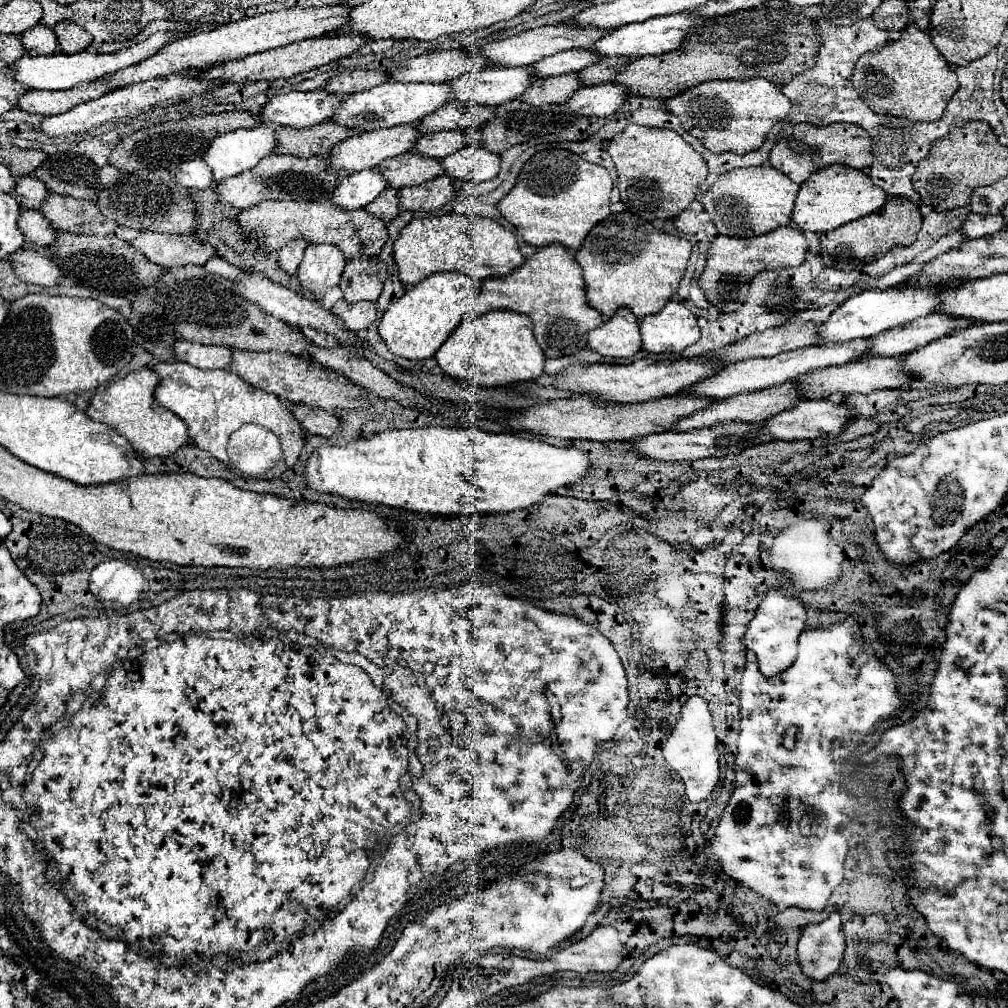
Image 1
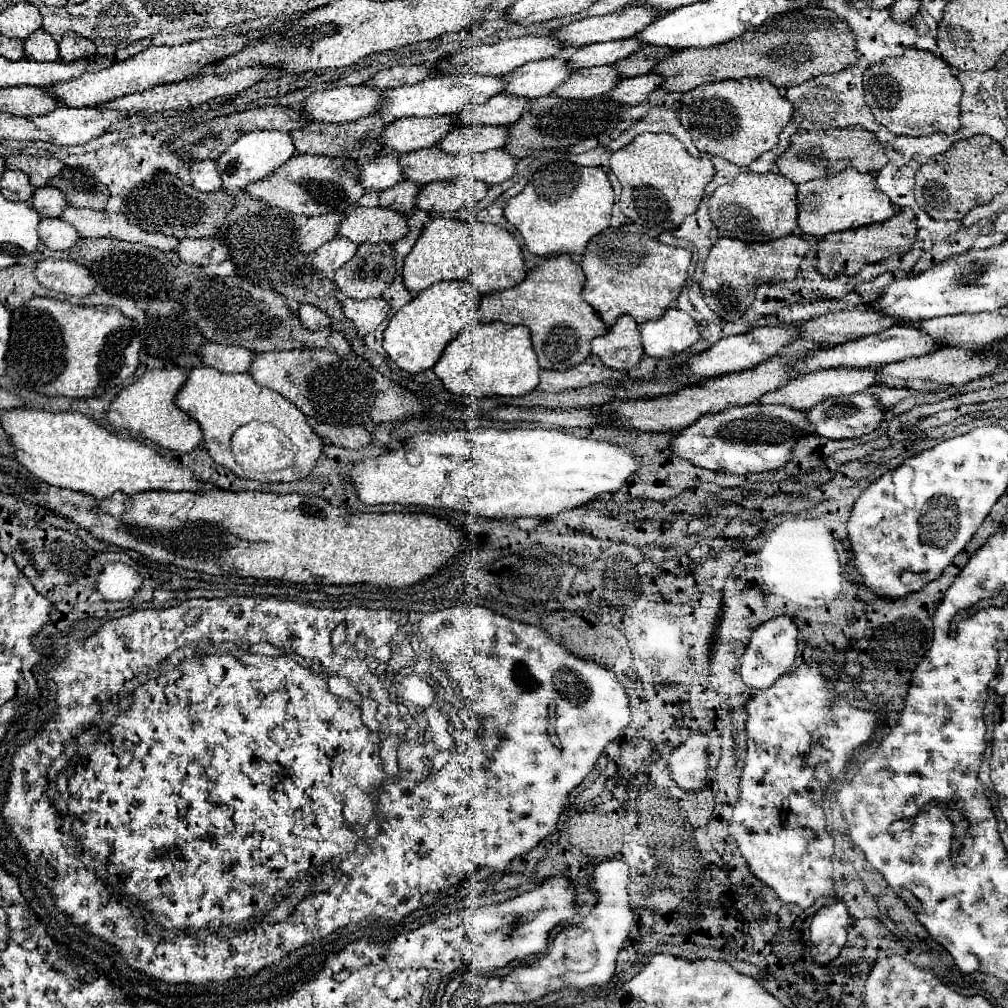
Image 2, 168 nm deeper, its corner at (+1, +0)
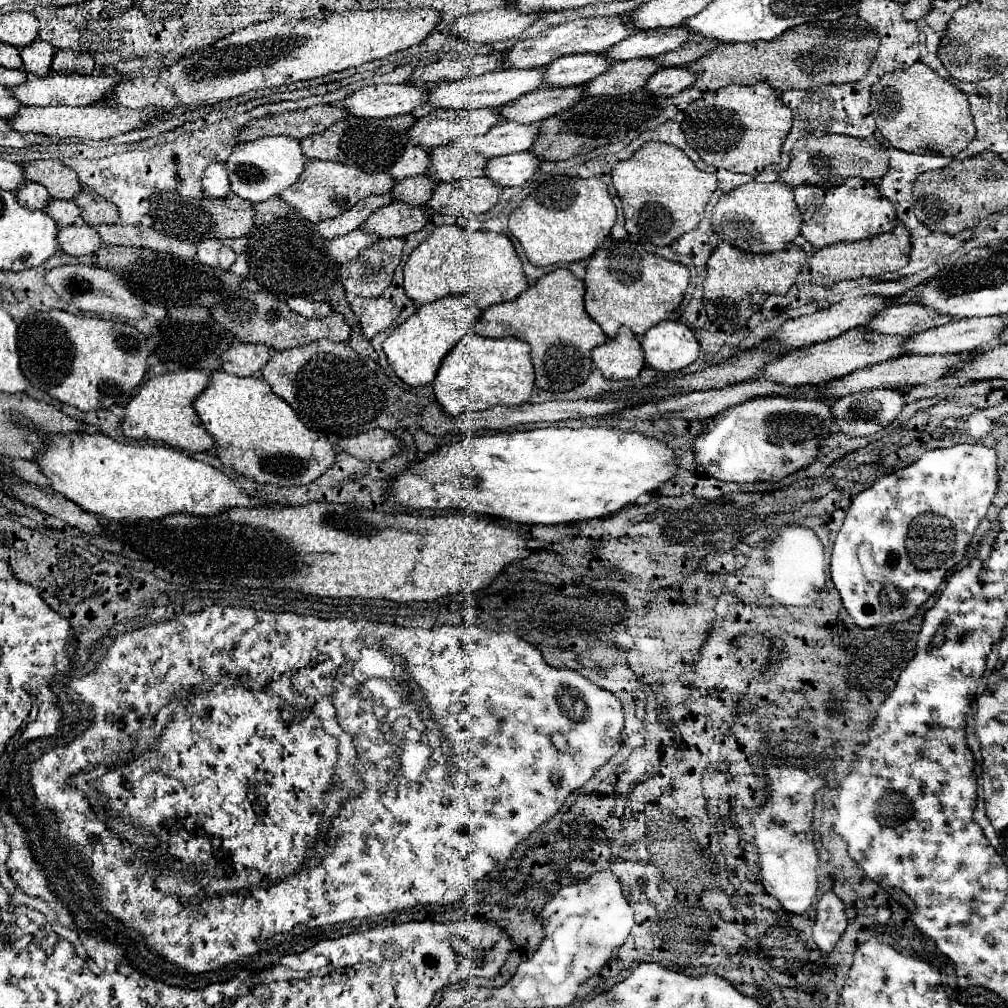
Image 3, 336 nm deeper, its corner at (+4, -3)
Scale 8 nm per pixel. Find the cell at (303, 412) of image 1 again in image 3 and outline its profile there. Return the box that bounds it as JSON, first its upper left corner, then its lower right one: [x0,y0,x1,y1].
[339,430,403,462]

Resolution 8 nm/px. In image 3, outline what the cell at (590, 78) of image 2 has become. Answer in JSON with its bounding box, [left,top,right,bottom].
[587,58,659,96]

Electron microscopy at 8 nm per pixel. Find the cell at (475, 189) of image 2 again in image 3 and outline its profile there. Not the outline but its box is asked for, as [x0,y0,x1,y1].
[427,178,501,216]

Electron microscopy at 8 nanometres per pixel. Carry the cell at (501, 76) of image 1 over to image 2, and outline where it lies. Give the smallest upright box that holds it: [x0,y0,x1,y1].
[502,57,572,99]

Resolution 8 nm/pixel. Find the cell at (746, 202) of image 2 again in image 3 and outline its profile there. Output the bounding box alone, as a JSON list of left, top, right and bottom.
[713,182,801,254]

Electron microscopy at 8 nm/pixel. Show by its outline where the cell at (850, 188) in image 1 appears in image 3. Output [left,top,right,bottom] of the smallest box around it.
[795,178,897,248]

